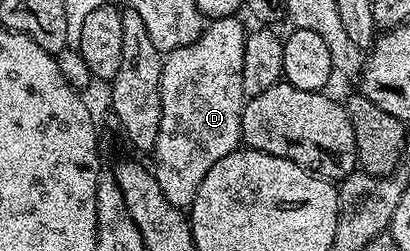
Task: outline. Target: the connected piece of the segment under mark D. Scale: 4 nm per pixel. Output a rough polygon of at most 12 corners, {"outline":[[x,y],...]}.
{"outline":[[242,18],[166,52],[153,174],[190,208],[240,150]]}

